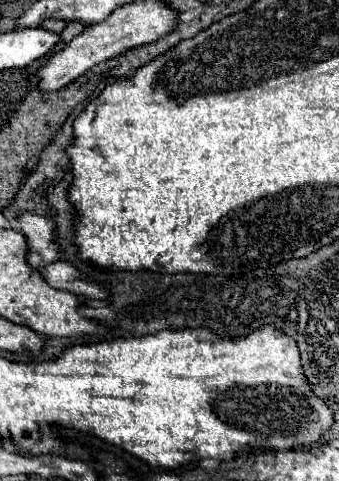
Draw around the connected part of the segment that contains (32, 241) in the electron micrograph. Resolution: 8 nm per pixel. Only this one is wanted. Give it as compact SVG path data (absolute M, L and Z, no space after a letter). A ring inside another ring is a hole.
M22 211L22 213L18 213L16 221L18 221L18 229L26 237L28 265L38 269L38 267L44 267L44 265L60 259L60 251L52 241L56 225L50 219Z

